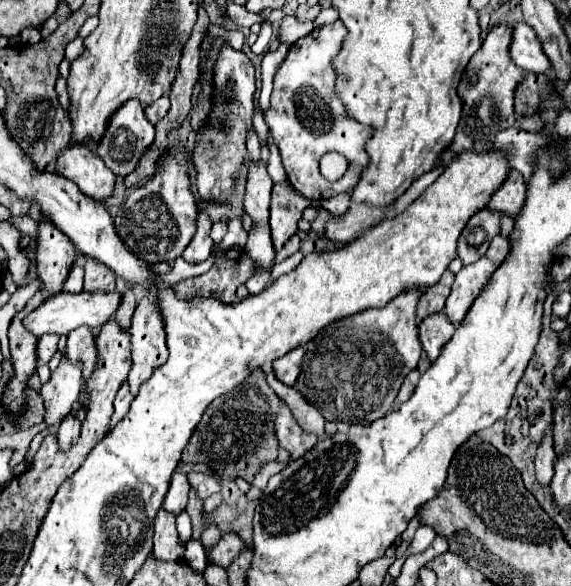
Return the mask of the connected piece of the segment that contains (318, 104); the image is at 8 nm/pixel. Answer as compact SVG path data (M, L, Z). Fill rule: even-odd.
M338 19L298 39L274 75L274 91L270 97L272 105L268 111L264 111L264 121L270 127L276 147L280 149L290 185L310 201L324 201L342 191L352 191L362 177L362 169L366 169L366 163L370 163L366 155L366 143L374 131L362 123L354 123L354 119L342 111L342 103L334 91L336 71L332 61L342 49L344 35L346 29ZM332 151L339 152L350 161L344 181L338 179L330 183L318 169L320 157Z

